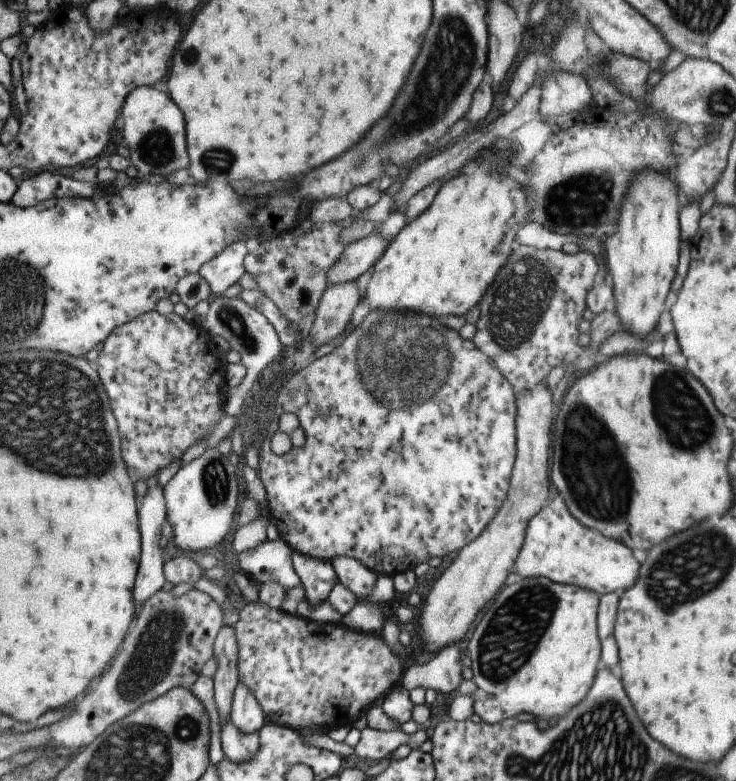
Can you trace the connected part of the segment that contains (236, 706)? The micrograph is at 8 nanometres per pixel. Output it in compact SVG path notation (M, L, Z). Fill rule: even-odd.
M237 683L232 692L229 720L244 733L252 733L263 727L263 712L257 699L241 683Z

